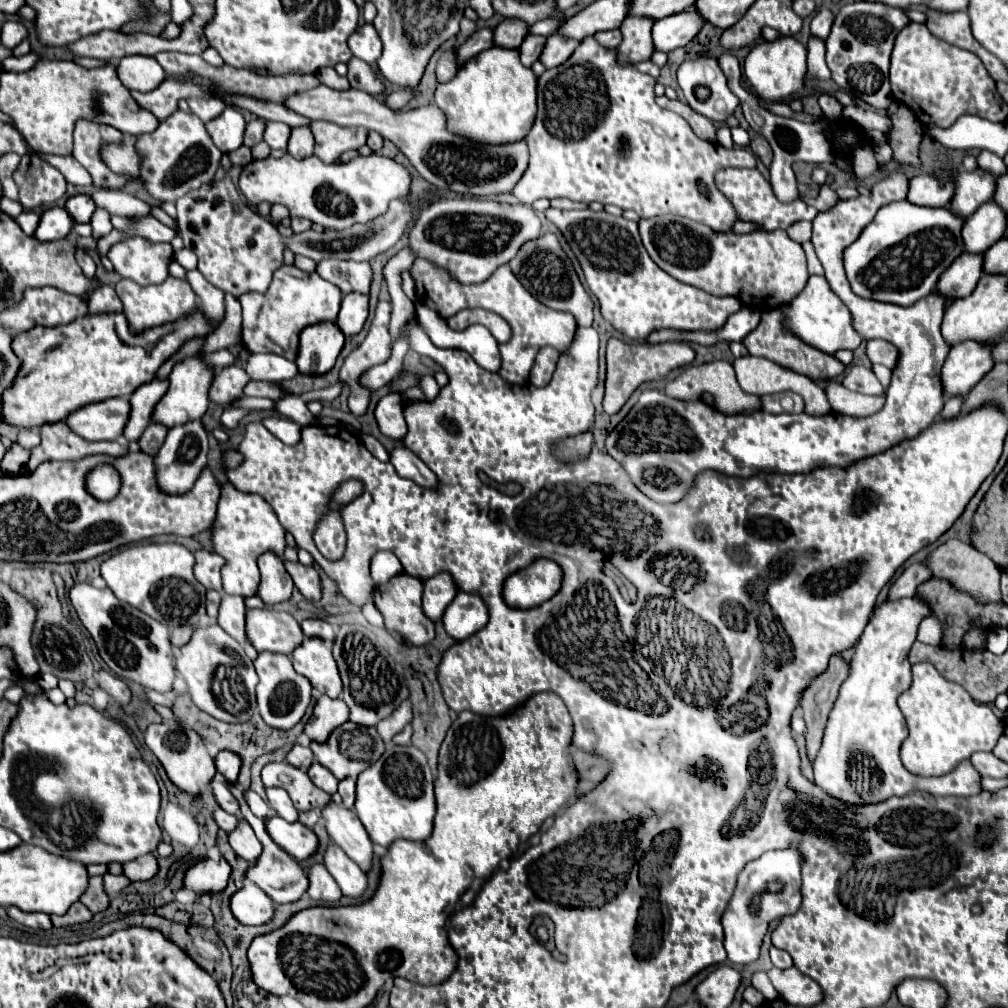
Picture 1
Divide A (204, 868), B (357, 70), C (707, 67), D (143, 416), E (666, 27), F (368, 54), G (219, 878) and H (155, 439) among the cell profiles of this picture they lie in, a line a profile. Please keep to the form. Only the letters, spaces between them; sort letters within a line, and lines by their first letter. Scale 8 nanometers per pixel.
A G
B
C
D
E
F
H

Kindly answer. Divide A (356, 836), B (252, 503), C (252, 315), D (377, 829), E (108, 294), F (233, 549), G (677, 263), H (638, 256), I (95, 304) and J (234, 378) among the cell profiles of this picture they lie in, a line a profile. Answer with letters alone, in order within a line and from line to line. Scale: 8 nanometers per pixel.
A
B F
C
D
E I
G
H
J

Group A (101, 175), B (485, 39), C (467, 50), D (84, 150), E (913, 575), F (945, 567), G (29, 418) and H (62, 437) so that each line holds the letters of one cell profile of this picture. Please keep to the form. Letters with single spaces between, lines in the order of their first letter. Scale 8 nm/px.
A D
B C
E
F
G
H

